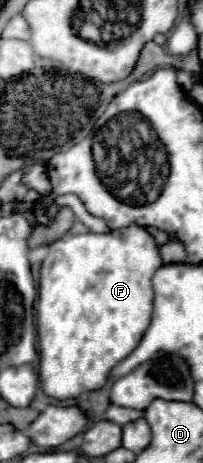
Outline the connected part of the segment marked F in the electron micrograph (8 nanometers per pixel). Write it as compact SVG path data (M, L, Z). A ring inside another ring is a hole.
M128 225L108 233L64 235L48 245L48 255L40 267L36 309L40 381L48 397L70 399L84 391L100 389L110 369L136 349L152 315L152 275L162 265L164 261L154 237L140 225Z

